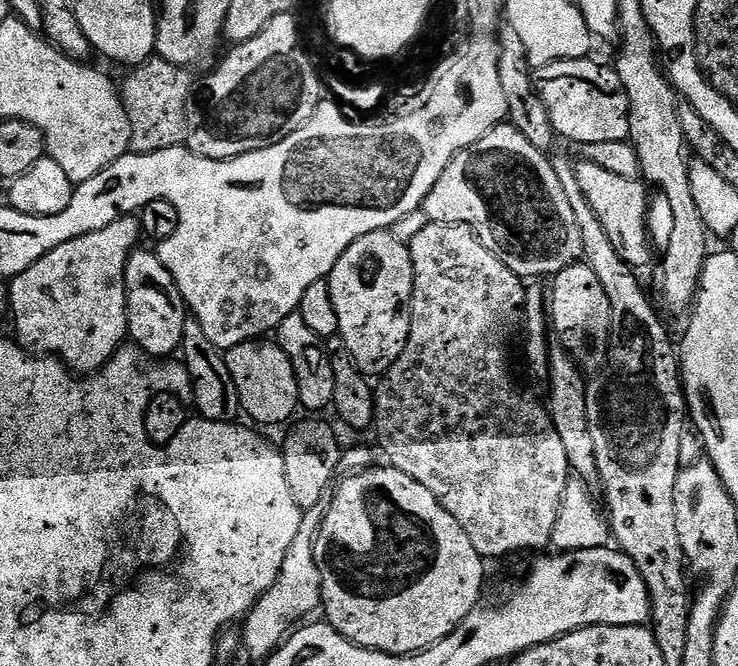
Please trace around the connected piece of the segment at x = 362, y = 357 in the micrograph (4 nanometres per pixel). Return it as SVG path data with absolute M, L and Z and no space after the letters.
M391 230L382 232L371 232L362 238L354 241L348 249L342 254L342 258L338 258L338 262L334 266L334 270L328 275L328 285L330 286L330 298L334 298L334 310L338 314L339 336L344 340L346 350L350 350L352 361L356 363L356 367L369 378L379 378L385 372L390 370L390 366L394 366L394 362L398 362L398 358L402 354L402 350L406 350L406 342L410 334L410 322L412 321L412 287L414 286L414 270L412 269L412 255L408 253L408 245L398 242L398 238L394 238Z

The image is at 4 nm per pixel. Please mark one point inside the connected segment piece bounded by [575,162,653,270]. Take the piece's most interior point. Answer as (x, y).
(622, 205)

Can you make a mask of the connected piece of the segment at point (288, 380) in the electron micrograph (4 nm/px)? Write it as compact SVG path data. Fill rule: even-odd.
M268 338L247 340L227 349L226 359L230 378L238 386L238 398L245 417L260 424L284 424L298 412L298 382L294 378L294 366L279 344Z

